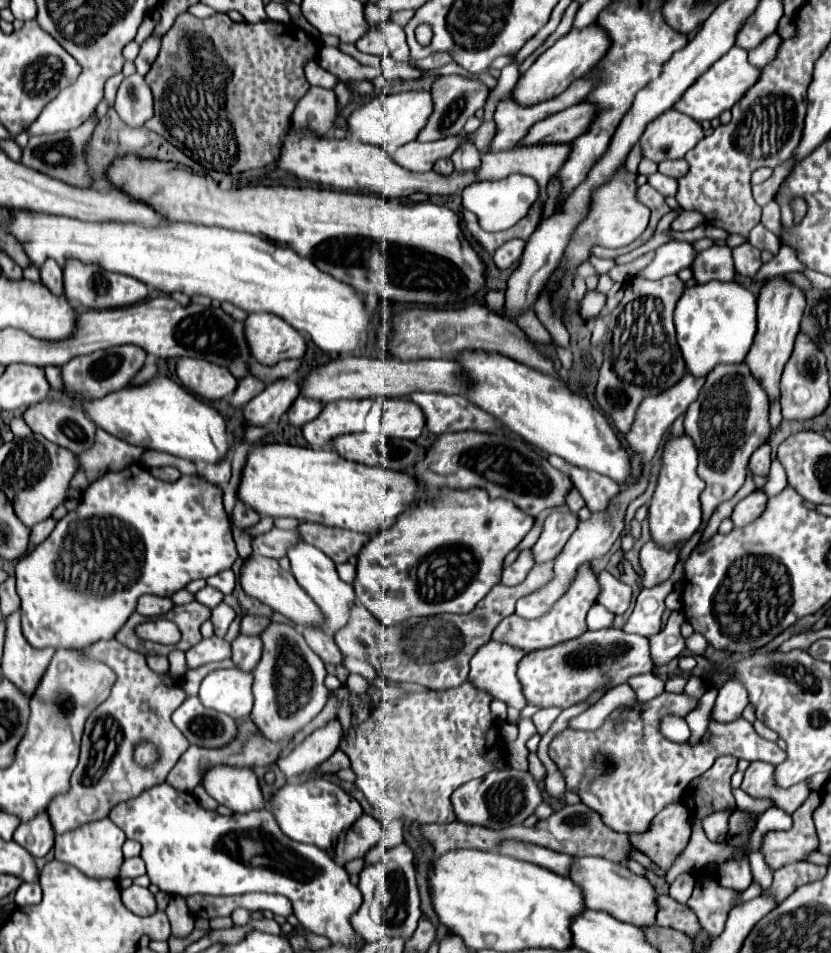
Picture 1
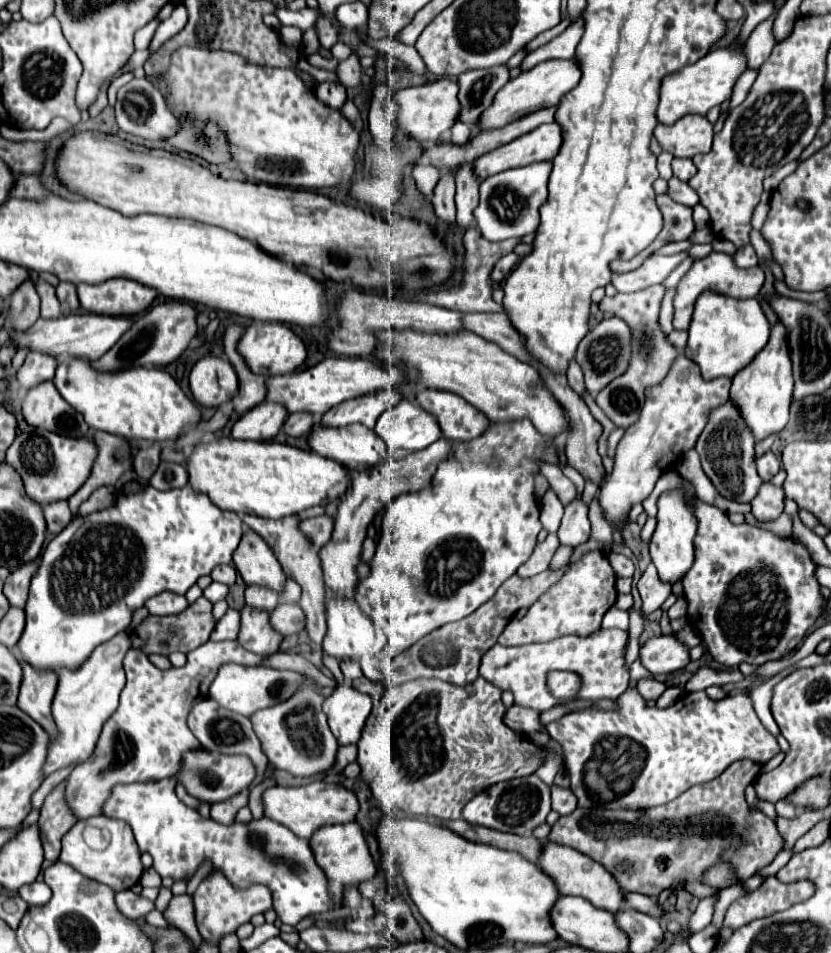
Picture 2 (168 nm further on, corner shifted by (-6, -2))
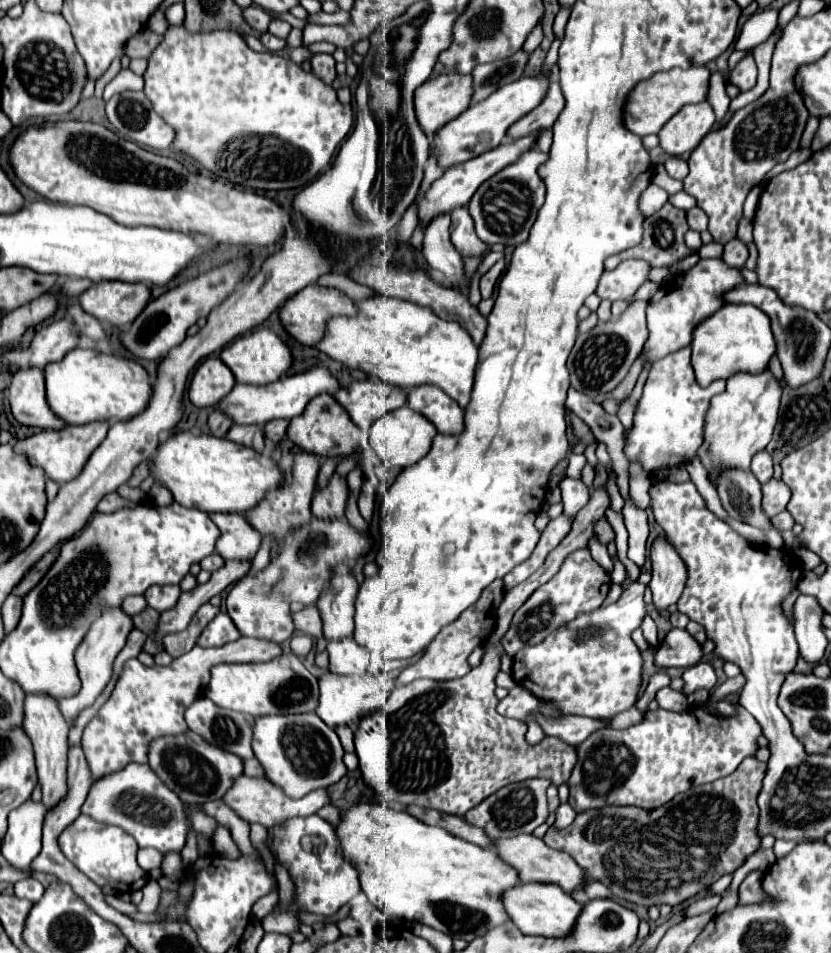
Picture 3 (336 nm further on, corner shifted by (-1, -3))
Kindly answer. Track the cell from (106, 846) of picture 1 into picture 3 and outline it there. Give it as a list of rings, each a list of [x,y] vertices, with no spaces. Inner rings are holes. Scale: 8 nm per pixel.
[[[79,815],[59,835],[59,847],[63,855],[99,887],[109,885],[117,893],[133,893],[133,891],[143,889],[143,885],[149,881],[147,871],[143,871],[137,865],[135,839],[129,833],[121,831],[121,827],[97,823],[95,819],[89,819],[89,815]]]

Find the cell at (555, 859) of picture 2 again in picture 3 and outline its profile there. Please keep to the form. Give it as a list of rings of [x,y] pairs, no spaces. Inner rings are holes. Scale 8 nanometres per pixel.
[[[523,833],[511,839],[497,839],[495,851],[501,855],[501,859],[505,859],[505,863],[509,863],[519,871],[523,883],[553,883],[567,893],[575,891],[577,887],[585,887],[589,883],[589,879],[585,879],[585,871],[581,871],[581,867],[569,853],[561,853],[557,849],[547,847],[543,839],[531,833]]]

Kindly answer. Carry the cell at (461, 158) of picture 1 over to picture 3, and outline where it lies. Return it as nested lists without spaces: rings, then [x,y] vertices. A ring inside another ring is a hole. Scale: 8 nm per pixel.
[[[467,205],[451,211],[451,241],[461,255],[481,255],[489,249],[487,243],[477,239],[473,217],[469,215]]]

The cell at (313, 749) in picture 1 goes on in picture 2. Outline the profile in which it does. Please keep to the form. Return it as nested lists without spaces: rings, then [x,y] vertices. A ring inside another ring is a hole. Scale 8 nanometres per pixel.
[[[350,682],[336,686],[322,704],[322,712],[326,714],[334,736],[338,736],[340,746],[356,744],[360,740],[360,732],[370,710],[372,698],[352,688]]]

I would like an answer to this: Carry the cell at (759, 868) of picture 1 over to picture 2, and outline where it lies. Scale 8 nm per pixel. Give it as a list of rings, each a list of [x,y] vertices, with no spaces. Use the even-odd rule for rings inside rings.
[[[736,884],[736,886],[730,886],[730,888],[722,888],[718,892],[718,898],[714,902],[714,916],[712,916],[712,926],[716,926],[718,930],[722,928],[722,920],[724,920],[724,914],[728,910],[728,906],[736,900],[744,896],[744,890],[742,890],[742,884]]]

